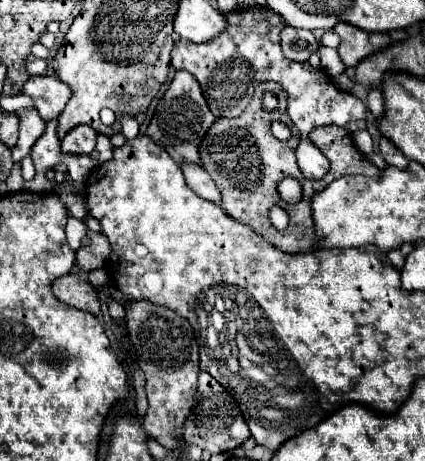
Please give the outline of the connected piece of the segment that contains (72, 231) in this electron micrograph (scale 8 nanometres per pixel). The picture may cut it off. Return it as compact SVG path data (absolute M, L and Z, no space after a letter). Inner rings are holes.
M69 212L67 213L68 220L65 227L66 240L71 249L76 252L81 247L82 244L80 242L86 237L85 234L87 234L89 228L84 221L71 217Z

